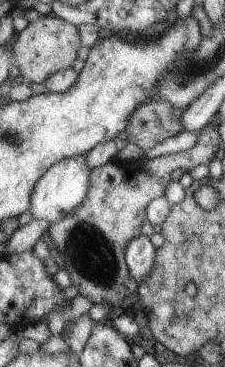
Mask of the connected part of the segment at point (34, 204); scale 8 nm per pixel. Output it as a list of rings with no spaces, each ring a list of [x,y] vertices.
[[[72,156],[55,162],[49,170],[37,181],[33,194],[30,194],[29,208],[32,220],[44,220],[44,222],[58,222],[66,214],[76,209],[85,200],[86,190],[89,190],[89,175],[84,156]]]

